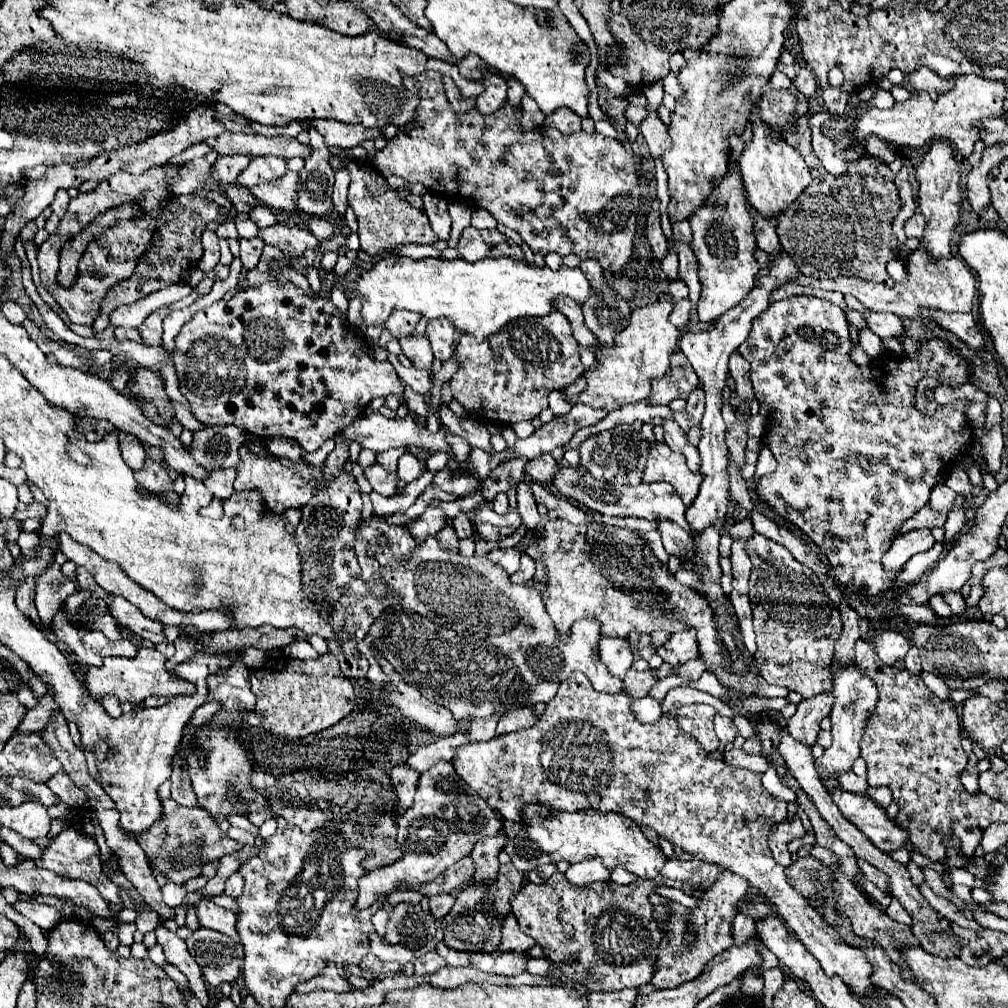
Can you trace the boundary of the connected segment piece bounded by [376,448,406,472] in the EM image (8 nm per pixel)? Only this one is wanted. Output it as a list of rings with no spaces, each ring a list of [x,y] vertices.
[[[392,448],[392,450],[386,450],[384,454],[378,454],[376,456],[376,462],[380,462],[388,472],[396,472],[396,464],[398,464],[398,458],[406,452],[406,448]]]

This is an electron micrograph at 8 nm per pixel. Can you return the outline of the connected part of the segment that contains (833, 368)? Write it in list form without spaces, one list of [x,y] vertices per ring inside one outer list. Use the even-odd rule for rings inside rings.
[[[792,296],[770,304],[760,318],[752,320],[752,330],[740,344],[742,358],[750,362],[756,400],[774,406],[774,426],[766,428],[766,436],[778,468],[774,474],[758,480],[756,492],[760,500],[772,506],[778,516],[804,530],[820,546],[844,592],[874,596],[888,590],[894,580],[894,576],[884,572],[880,562],[888,550],[888,542],[906,518],[928,504],[936,474],[950,470],[972,444],[972,426],[964,414],[968,404],[954,400],[948,406],[938,406],[932,418],[924,416],[914,408],[916,382],[924,376],[936,376],[942,384],[958,386],[966,384],[970,376],[968,364],[940,338],[924,342],[916,360],[908,360],[906,356],[896,356],[894,360],[892,354],[886,354],[882,370],[856,366],[850,360],[850,352],[852,342],[844,310],[814,296]]]

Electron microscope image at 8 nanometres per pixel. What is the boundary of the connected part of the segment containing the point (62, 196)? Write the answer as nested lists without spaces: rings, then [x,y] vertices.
[[[60,190],[58,194],[56,194],[56,198],[54,198],[54,202],[50,204],[50,208],[54,210],[54,214],[56,216],[64,216],[64,212],[66,212],[68,208],[68,200],[70,200],[70,196],[68,196],[68,192],[64,192],[64,190]]]

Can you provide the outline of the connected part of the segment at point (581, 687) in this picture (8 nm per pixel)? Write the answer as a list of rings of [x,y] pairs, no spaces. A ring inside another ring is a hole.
[[[574,672],[560,684],[560,690],[546,704],[546,710],[534,726],[496,736],[488,742],[468,742],[456,748],[452,764],[456,774],[460,774],[460,778],[464,778],[464,782],[506,820],[518,822],[518,808],[522,804],[540,802],[566,812],[576,812],[582,808],[616,812],[634,820],[638,826],[656,830],[658,836],[666,838],[674,846],[680,846],[684,852],[690,852],[704,862],[718,864],[746,878],[760,894],[768,898],[768,902],[776,906],[786,926],[822,964],[826,974],[840,976],[844,984],[850,986],[850,990],[858,996],[864,996],[866,990],[874,986],[870,982],[872,966],[868,964],[864,952],[844,944],[840,936],[822,922],[820,914],[808,906],[808,902],[786,882],[784,866],[772,858],[768,838],[772,836],[774,826],[787,816],[787,803],[770,796],[762,788],[758,772],[710,760],[706,750],[694,738],[678,730],[676,710],[668,716],[662,716],[654,724],[640,724],[630,710],[630,696],[626,692],[596,692],[582,672]]]

